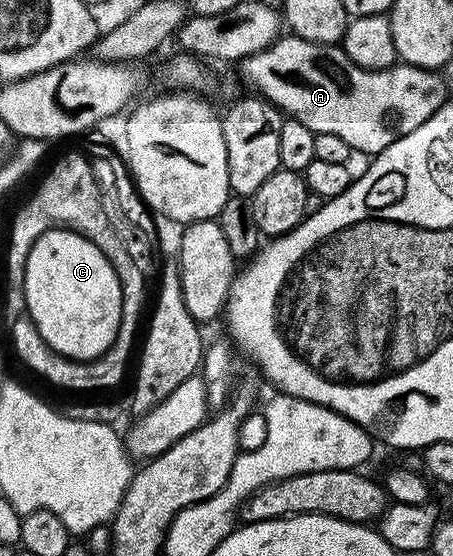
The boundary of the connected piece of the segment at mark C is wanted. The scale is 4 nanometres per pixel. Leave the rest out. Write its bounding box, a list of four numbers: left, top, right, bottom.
[24,228,122,360]

